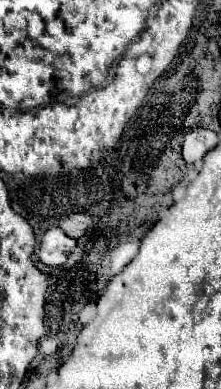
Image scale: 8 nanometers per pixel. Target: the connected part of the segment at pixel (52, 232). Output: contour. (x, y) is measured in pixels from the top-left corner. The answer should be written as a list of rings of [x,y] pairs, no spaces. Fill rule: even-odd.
[[[50,227],[44,233],[44,237],[40,239],[40,247],[36,253],[44,265],[58,267],[66,261],[66,257],[74,249],[74,245],[76,245],[76,241],[72,237],[66,237],[60,227]]]

